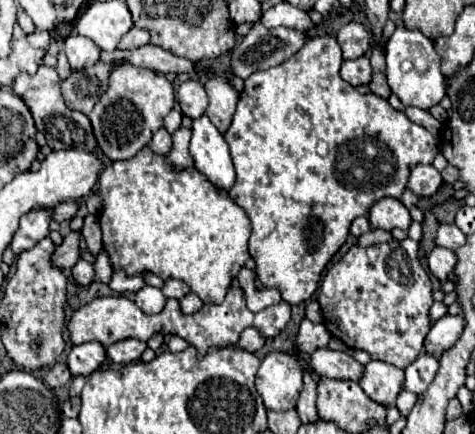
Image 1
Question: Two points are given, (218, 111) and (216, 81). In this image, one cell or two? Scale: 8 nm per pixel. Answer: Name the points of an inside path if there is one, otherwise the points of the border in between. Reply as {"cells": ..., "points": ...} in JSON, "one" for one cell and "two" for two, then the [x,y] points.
{"cells":"one","points":[[222,96]]}

